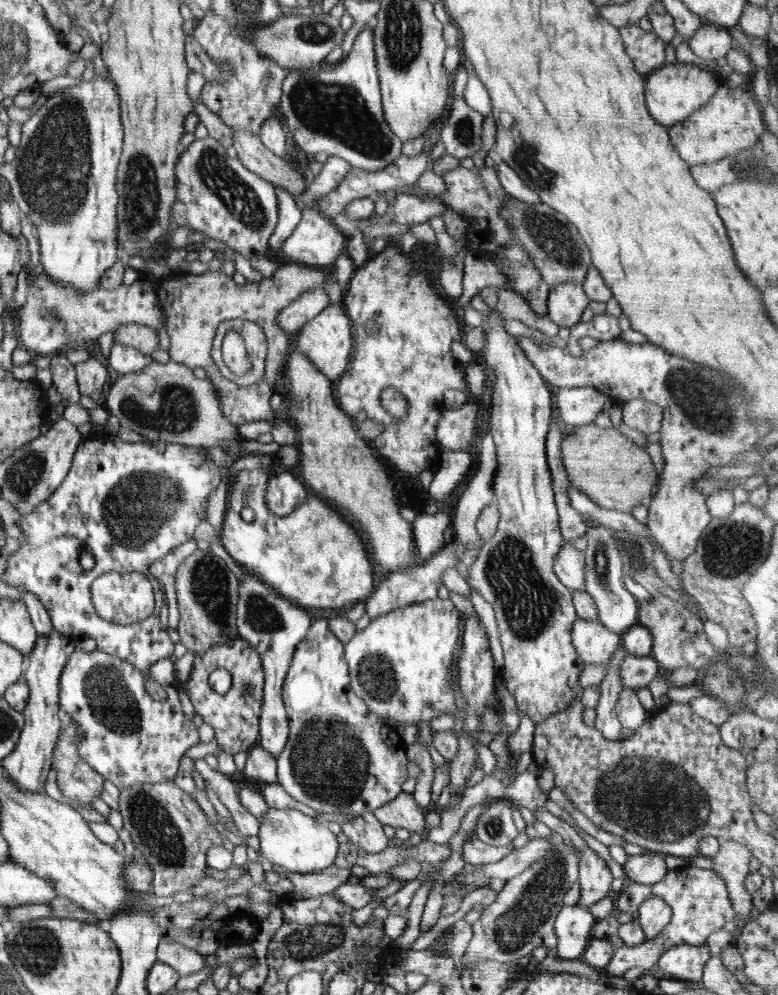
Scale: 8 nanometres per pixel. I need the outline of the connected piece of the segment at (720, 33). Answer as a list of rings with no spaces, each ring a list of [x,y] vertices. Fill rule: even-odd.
[[[705,23],[689,38],[689,45],[697,57],[716,61],[726,57],[727,53],[734,48],[733,38],[727,28]]]

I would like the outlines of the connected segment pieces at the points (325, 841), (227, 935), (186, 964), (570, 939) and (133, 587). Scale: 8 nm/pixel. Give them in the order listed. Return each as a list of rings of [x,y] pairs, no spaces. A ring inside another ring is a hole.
[[[268,808],[268,812],[261,818],[258,840],[260,840],[260,852],[257,860],[263,863],[279,864],[300,874],[316,873],[334,865],[336,855],[342,853],[342,849],[329,829],[317,822],[314,816],[306,816],[298,810]]]
[[[237,910],[235,914],[224,918],[222,927],[218,930],[221,944],[252,944],[260,930],[260,921],[250,912]]]
[[[161,941],[157,948],[157,960],[171,966],[179,976],[188,976],[202,970],[207,963],[198,952],[184,947],[178,941]]]
[[[562,905],[553,926],[557,936],[557,959],[581,960],[593,938],[591,930],[595,919],[584,905]]]
[[[111,571],[96,578],[90,587],[90,596],[97,616],[108,622],[127,625],[142,621],[154,613],[153,586],[140,572]]]

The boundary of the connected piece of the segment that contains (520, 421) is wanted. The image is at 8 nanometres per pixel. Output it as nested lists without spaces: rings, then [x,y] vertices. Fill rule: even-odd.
[[[498,311],[487,314],[486,324],[482,327],[486,333],[486,343],[479,353],[479,360],[496,379],[493,382],[489,433],[493,436],[497,452],[498,471],[493,489],[500,517],[496,534],[489,541],[483,542],[478,560],[468,565],[468,585],[490,603],[496,616],[504,656],[504,666],[499,671],[499,678],[504,679],[504,685],[514,697],[518,710],[539,725],[550,715],[568,708],[576,696],[580,696],[580,674],[586,665],[572,644],[572,625],[578,619],[572,603],[572,592],[554,575],[556,556],[565,544],[560,532],[553,480],[545,451],[554,412],[554,390],[544,382],[534,363],[530,362],[525,350],[518,343],[519,337],[504,330],[502,320]]]

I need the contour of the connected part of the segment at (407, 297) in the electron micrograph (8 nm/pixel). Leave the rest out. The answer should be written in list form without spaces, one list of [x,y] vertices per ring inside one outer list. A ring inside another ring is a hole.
[[[383,250],[377,253],[377,257],[374,260],[367,262],[364,267],[360,267],[352,274],[350,283],[346,288],[341,304],[351,322],[352,335],[354,338],[353,355],[351,361],[349,362],[349,368],[343,372],[342,376],[338,380],[333,381],[333,392],[336,396],[337,404],[348,415],[354,417],[358,414],[358,412],[360,412],[360,410],[364,410],[364,412],[367,414],[367,418],[373,418],[381,424],[384,424],[384,431],[374,439],[374,446],[377,455],[383,455],[389,462],[394,463],[396,468],[399,470],[410,472],[411,476],[419,476],[423,470],[430,469],[434,473],[436,462],[440,456],[440,444],[435,439],[435,426],[437,425],[441,411],[444,408],[443,398],[445,390],[454,389],[459,391],[468,391],[468,389],[465,379],[466,365],[461,363],[452,355],[453,341],[462,342],[460,336],[462,326],[460,323],[458,323],[458,321],[456,321],[457,315],[454,313],[453,309],[450,309],[450,306],[446,304],[446,300],[444,300],[444,298],[442,298],[442,296],[436,292],[434,284],[430,284],[428,269],[424,269],[423,266],[420,265],[420,272],[413,273],[412,269],[410,268],[410,263],[412,260],[409,260],[409,258],[403,254],[402,260],[404,260],[404,264],[400,264],[400,262],[398,262],[398,258],[394,258],[394,252],[390,252],[390,250]],[[371,320],[377,324],[378,332],[376,332],[376,334],[372,334],[372,332],[368,334],[368,332],[362,330],[362,325],[364,322],[370,322]],[[388,387],[395,388],[398,392],[400,392],[400,394],[403,394],[409,403],[407,415],[404,415],[401,419],[397,419],[393,414],[390,414],[382,406],[381,400],[379,399],[381,390]]]

